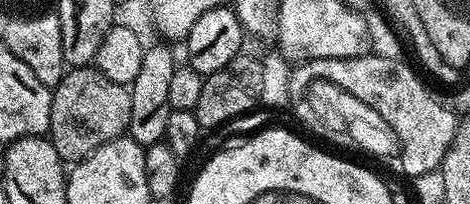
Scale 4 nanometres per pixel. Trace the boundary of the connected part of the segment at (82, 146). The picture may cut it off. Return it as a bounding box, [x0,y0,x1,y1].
[49,66,130,164]

